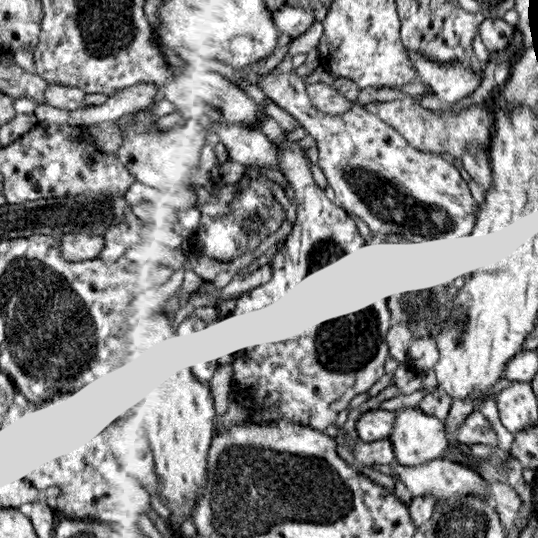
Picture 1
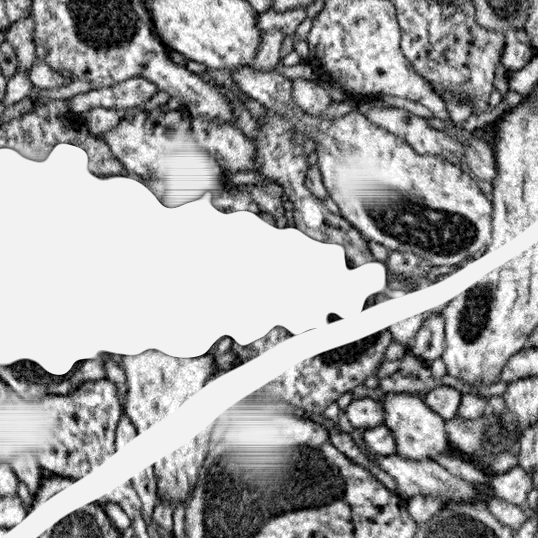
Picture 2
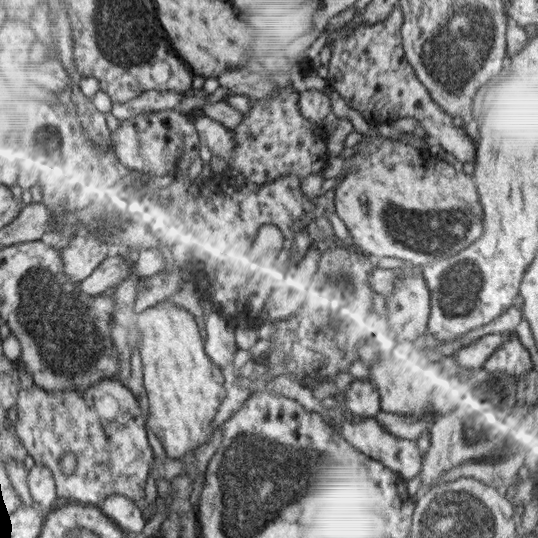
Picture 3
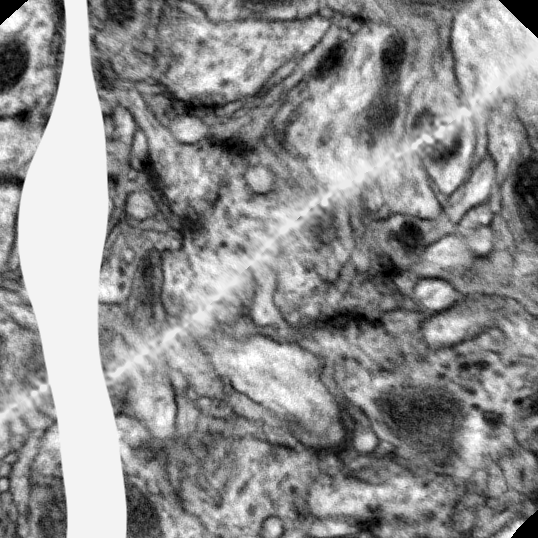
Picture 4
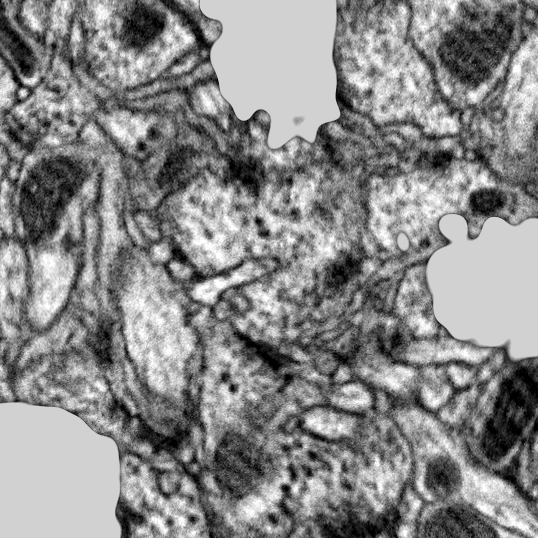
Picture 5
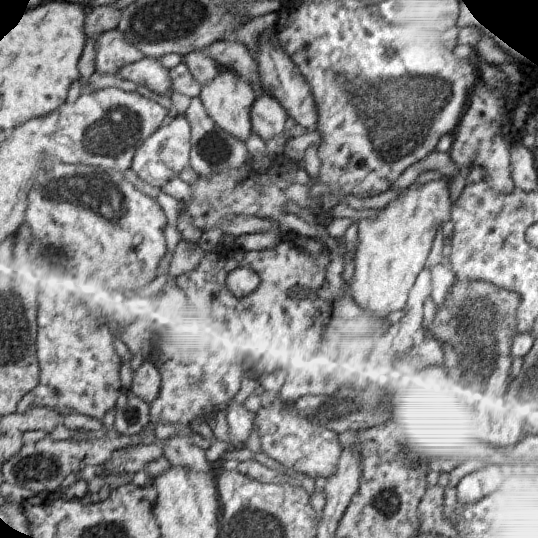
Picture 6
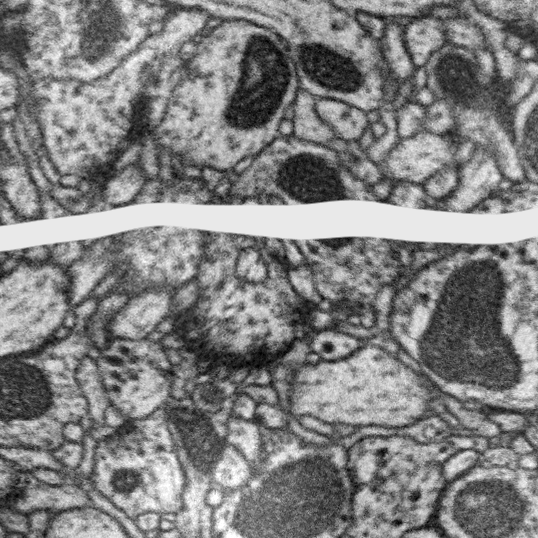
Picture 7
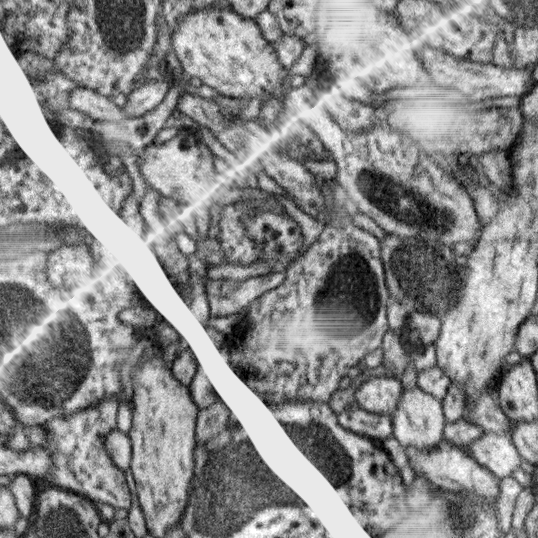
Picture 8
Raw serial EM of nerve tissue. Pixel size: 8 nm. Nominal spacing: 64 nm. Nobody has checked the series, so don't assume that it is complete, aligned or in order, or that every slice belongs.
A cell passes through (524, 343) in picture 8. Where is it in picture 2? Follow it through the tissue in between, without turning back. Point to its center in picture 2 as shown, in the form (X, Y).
(531, 361)

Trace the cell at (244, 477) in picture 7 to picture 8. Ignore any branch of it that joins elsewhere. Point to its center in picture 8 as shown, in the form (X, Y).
(65, 265)

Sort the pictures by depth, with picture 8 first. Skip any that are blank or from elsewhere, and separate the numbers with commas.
8, 1, 2, 7, 3, 6, 4, 5

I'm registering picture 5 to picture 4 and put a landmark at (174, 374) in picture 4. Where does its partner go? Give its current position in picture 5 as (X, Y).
(90, 265)

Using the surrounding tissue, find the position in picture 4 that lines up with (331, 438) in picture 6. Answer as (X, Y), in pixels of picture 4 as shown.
(122, 297)

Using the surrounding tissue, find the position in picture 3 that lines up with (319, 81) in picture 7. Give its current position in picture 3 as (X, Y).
(440, 283)

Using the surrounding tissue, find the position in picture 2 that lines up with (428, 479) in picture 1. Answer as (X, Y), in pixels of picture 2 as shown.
(425, 484)

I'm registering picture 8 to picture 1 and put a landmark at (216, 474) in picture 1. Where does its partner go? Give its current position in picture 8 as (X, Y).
(198, 475)

